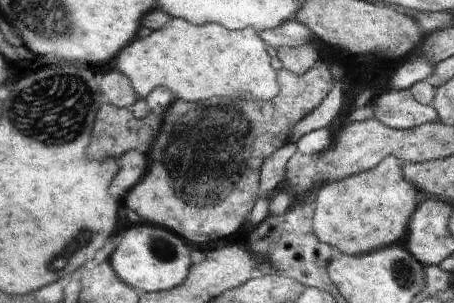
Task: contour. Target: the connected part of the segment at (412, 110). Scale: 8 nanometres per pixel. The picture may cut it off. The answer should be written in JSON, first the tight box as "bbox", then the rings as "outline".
{"bbox":[373,89,438,130],"outline":[[[388,89],[373,103],[373,117],[396,130],[415,129],[438,121],[438,111],[433,105],[419,103],[411,91]]]}

